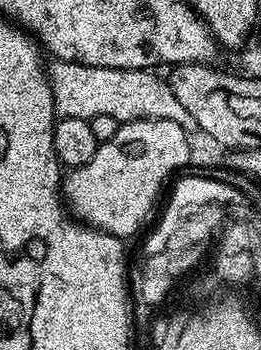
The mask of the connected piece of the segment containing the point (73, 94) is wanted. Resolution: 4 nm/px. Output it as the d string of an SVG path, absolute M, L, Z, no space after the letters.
M52 61L47 64L48 79L52 82L56 114L60 117L114 117L119 123L135 119L169 119L185 129L193 126L190 113L178 105L178 97L170 89L167 78L160 79L155 70L106 69L77 63Z

